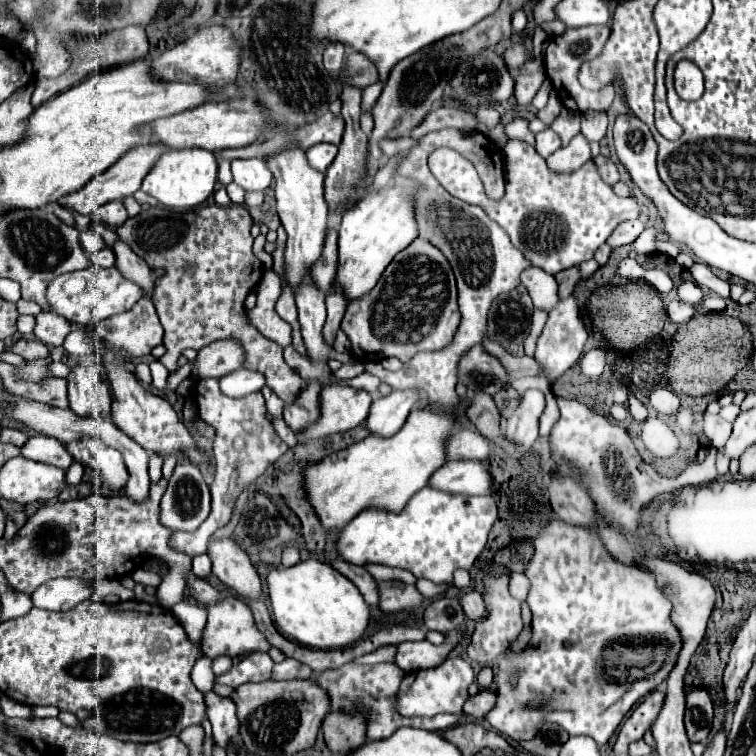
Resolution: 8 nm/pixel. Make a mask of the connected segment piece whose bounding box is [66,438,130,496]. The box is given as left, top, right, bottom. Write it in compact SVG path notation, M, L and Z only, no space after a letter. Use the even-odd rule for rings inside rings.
M82 438L66 444L66 450L76 458L76 462L94 468L100 474L100 484L110 496L120 494L128 484L128 470L118 450L98 442L98 438Z

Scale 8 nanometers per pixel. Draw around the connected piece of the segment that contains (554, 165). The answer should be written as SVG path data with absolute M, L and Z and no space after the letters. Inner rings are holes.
M578 134L568 146L556 150L550 158L546 158L548 166L554 172L578 170L588 160L590 160L590 142L584 138L584 134Z

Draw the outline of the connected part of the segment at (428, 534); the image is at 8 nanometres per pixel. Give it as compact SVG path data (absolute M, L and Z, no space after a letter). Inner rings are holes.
M432 486L422 488L402 512L388 512L384 508L366 508L362 510L340 534L336 548L340 558L364 566L364 564L384 564L410 570L416 578L426 578L434 584L448 584L454 582L454 570L464 568L470 570L480 552L488 542L488 534L492 524L498 518L498 506L492 496L466 496L466 494L450 494Z

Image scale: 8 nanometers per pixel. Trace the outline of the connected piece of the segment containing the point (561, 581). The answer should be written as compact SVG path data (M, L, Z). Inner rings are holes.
M552 518L534 540L534 556L528 562L524 576L530 580L528 606L532 610L532 638L518 656L502 654L494 682L496 686L534 686L518 688L514 694L504 692L504 700L484 716L484 720L500 734L514 740L534 738L536 722L556 722L568 734L586 734L598 744L606 744L628 710L648 692L652 692L674 668L682 640L670 620L672 604L656 588L654 576L636 566L616 562L602 546L598 534L588 528L570 526L560 518ZM622 638L650 638L660 644L652 646L618 646Z

